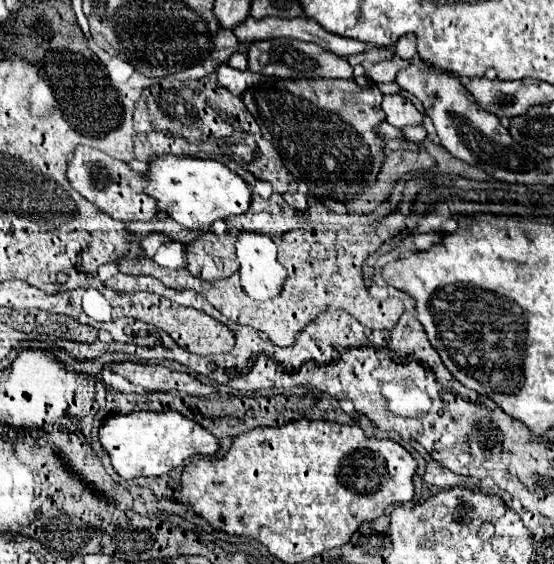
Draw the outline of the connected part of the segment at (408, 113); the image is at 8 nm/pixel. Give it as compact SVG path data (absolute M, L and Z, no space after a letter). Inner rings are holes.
M401 94L383 95L382 109L386 115L385 120L389 124L397 126L397 128L417 126L423 120L421 114L417 112L417 108L413 106L413 102L407 100ZM384 103L386 103L386 106L383 105Z

